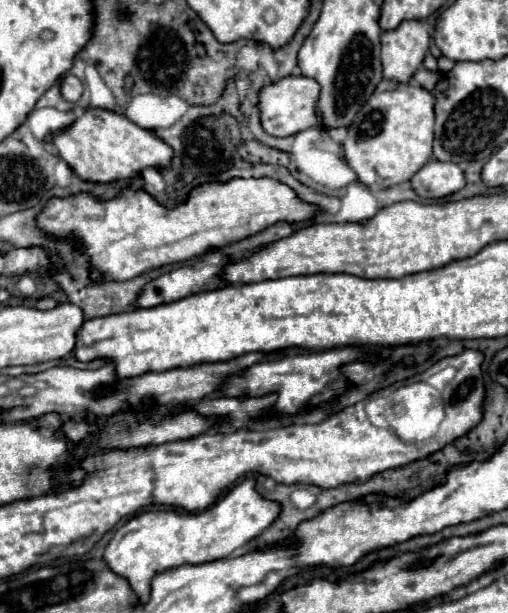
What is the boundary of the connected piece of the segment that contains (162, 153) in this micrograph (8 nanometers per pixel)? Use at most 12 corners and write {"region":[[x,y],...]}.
{"region":[[94,108],[58,154],[98,184],[170,168],[174,150],[124,114]]}

